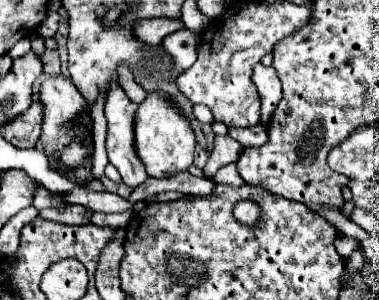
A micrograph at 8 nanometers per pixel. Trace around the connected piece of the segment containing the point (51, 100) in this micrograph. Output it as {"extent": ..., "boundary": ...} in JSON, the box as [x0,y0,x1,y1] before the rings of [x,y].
{"extent":[39,74,83,164],"boundary":[[[57,74],[41,84],[39,100],[43,104],[41,144],[49,162],[55,164],[55,156],[71,136],[67,130],[63,130],[63,126],[79,116],[83,108],[83,96],[79,94],[71,78]]]}

